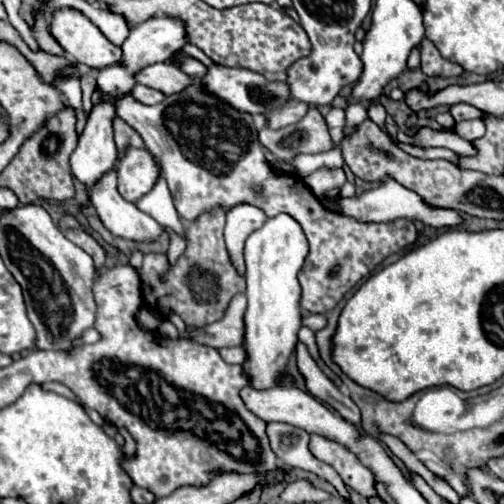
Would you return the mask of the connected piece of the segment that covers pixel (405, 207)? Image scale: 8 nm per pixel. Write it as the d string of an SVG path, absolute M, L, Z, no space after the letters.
M386 180L384 184L364 190L360 196L352 196L346 198L342 194L336 194L334 198L326 196L324 202L334 200L334 210L354 218L354 220L364 220L364 222L388 222L388 220L396 220L396 218L410 218L410 220L420 220L426 226L434 226L434 228L458 228L462 224L462 218L456 210L442 210L442 208L432 208L428 206L416 192L400 186L396 180Z

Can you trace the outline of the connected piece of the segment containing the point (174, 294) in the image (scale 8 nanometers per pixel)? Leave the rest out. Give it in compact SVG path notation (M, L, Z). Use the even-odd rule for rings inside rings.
M222 210L200 216L196 222L186 226L186 232L188 232L188 248L168 274L164 274L168 270L166 256L162 254L144 256L144 264L142 264L144 304L156 310L170 308L176 314L180 314L186 324L204 326L224 316L230 298L238 292L244 292L244 278L236 274L228 258L228 250L224 244Z

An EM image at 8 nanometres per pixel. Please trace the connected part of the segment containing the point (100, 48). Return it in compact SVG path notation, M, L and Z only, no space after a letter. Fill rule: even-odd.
M56 8L50 14L50 34L56 38L56 42L64 48L66 54L70 54L78 64L86 64L90 68L104 68L120 60L122 50L106 40L106 36L98 30L98 26L86 18L80 10L74 8Z

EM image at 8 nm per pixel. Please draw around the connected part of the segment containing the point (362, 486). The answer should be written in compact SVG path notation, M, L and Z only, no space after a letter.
M312 434L310 452L318 460L332 466L340 474L344 484L352 490L356 490L362 496L376 496L372 472L368 472L368 468L364 468L364 464L360 464L360 460L356 460L356 456L352 456L352 452L344 448L344 444L336 444L334 440Z

